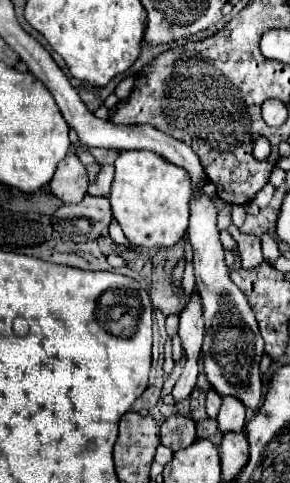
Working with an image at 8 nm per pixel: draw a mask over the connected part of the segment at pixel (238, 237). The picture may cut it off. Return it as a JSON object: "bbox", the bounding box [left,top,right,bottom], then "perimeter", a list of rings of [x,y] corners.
{"bbox":[227,224,263,268],"perimeter":[[[231,224],[227,230],[229,230],[229,234],[233,236],[233,240],[237,242],[243,268],[255,268],[257,264],[263,262],[259,236],[255,236],[255,234],[243,234],[243,232],[241,232],[237,226],[233,226],[233,224]]]}

